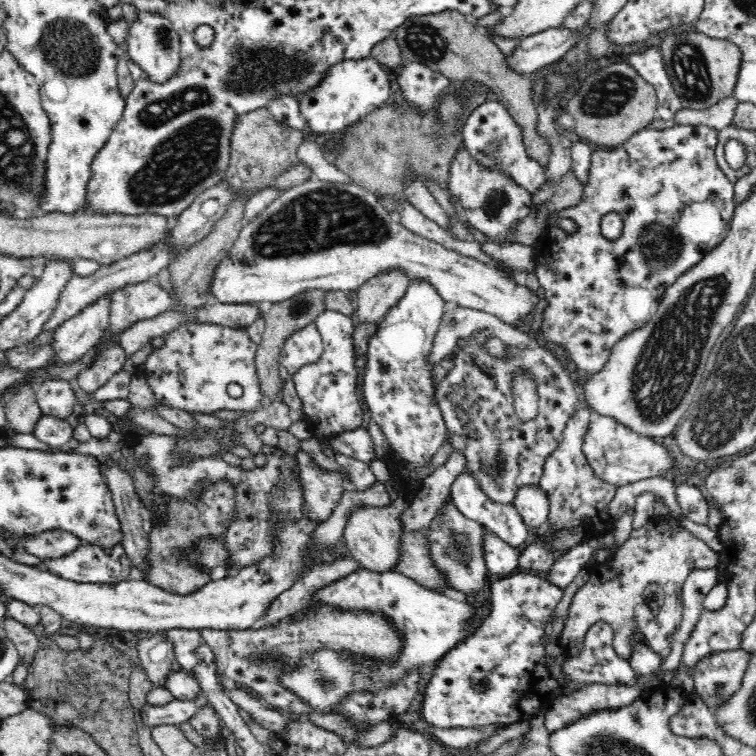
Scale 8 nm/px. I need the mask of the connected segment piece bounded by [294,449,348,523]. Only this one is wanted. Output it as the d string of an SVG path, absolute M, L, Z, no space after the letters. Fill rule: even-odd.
M300 449L295 455L300 467L303 490L303 514L314 522L323 521L330 516L340 496L348 489L347 483L334 471L324 471L316 467L306 452Z

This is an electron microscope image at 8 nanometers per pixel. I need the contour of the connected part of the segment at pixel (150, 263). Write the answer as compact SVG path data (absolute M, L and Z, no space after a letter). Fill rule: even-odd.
M152 248L152 250L148 250L148 252L144 251L138 252L138 254L132 254L113 264L101 265L100 269L91 276L78 276L74 274L72 278L68 280L66 287L60 292L58 304L56 304L52 316L44 323L42 331L48 331L49 334L54 334L54 331L61 324L64 324L69 318L82 312L84 308L95 303L104 295L122 289L128 284L137 284L156 279L160 270L169 267L169 264L172 263L175 257L176 256L173 256L167 248Z

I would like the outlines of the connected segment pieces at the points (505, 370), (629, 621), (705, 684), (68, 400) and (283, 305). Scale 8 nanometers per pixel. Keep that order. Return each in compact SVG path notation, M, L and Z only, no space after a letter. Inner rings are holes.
M480 328L466 338L466 346L458 347L453 353L454 366L445 376L435 382L431 392L432 400L442 413L446 425L446 440L451 444L453 451L460 451L464 455L464 473L475 477L484 495L500 504L513 504L516 493L526 486L539 486L546 459L558 448L563 430L579 409L578 396L574 391L575 383L564 371L564 367L556 361L552 353L540 347L520 348L506 345L504 356L492 356L486 349L488 340L496 338L489 328ZM516 370L527 370L537 380L539 396L538 414L529 422L522 420L515 411L510 378Z
M654 516L640 529L630 533L628 540L609 563L587 567L590 578L574 593L568 616L565 619L564 630L558 640L559 645L564 649L564 655L577 657L582 652L588 629L597 622L607 622L612 627L613 647L620 658L627 661L630 658L632 632L635 632L635 634L641 634L647 645L665 659L672 650L672 636L680 628L682 622L681 590L687 576L692 569L716 569L721 563L724 564L725 561L720 553L712 551L708 545L693 538L692 533L674 517Z
M744 649L713 652L695 666L695 696L716 714L736 692L740 692L751 653Z
M49 380L36 386L38 407L42 415L52 415L66 419L78 403L70 380Z
M312 288L312 290L306 290L306 292L300 292L282 302L273 303L271 308L262 312L262 317L265 320L265 329L262 336L262 342L258 345L258 349L255 355L254 367L256 367L257 375L260 379L260 388L265 396L265 402L277 400L277 394L280 392L280 371L278 367L281 360L282 348L284 344L288 342L290 336L294 336L297 330L308 326L315 322L315 318L318 318L327 308L325 305L325 298L328 290L322 290L321 288Z

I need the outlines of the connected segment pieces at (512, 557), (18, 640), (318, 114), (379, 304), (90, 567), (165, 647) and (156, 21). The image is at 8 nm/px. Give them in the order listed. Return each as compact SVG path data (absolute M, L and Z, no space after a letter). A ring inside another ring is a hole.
M486 530L483 536L485 565L491 578L507 577L519 572L520 550L496 537L492 531Z
M8 616L3 620L3 627L18 651L19 661L29 670L40 648L40 634Z
M372 56L358 60L340 60L326 70L314 90L296 96L300 116L306 121L306 132L322 138L358 123L363 116L385 106L390 96L393 74L382 68Z
M391 269L368 280L352 297L356 322L377 322L404 296L411 279L402 269Z
M82 542L73 553L54 560L44 559L43 564L51 573L78 583L115 585L136 577L122 544L107 551Z
M165 632L147 634L149 637L144 637L137 644L141 668L155 688L168 690L166 680L174 660L172 643L164 639Z
M137 11L137 19L129 25L126 37L126 58L136 63L152 83L165 83L172 80L181 67L180 35L166 17L152 11Z

